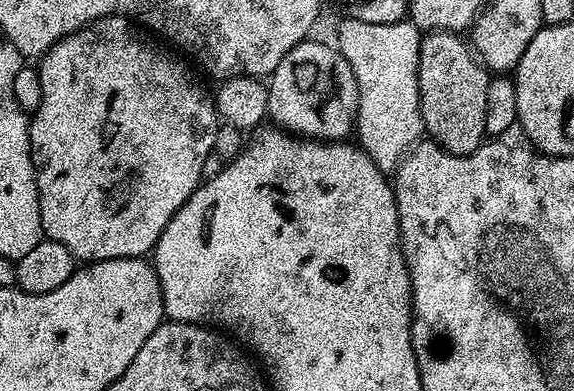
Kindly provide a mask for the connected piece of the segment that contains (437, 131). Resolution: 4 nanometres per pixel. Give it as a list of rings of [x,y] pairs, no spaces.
[[[435,31],[426,34],[421,40],[421,56],[417,77],[421,94],[421,121],[428,138],[450,155],[470,155],[480,147],[485,134],[487,115],[487,89],[491,78],[490,72],[479,62],[470,44],[465,43],[460,34],[451,31]]]

